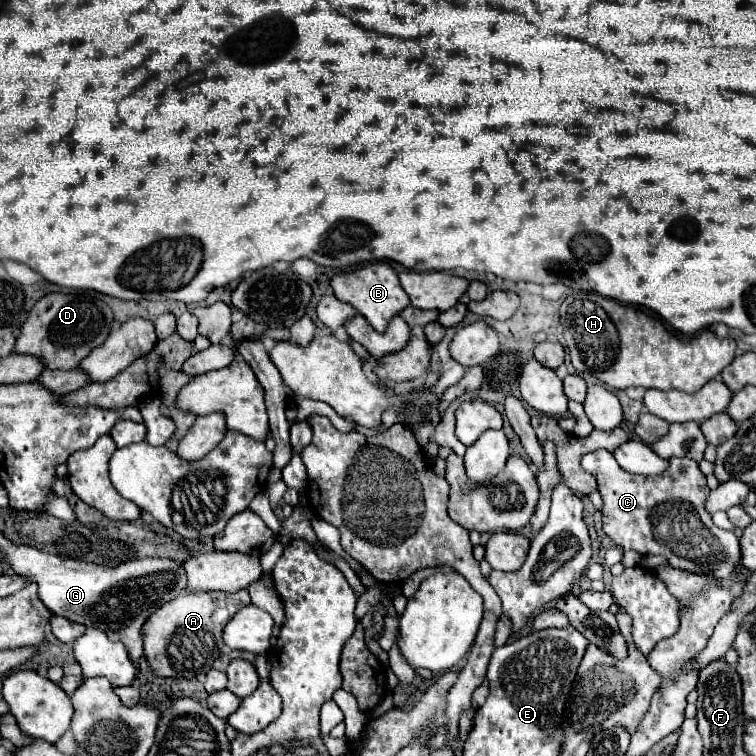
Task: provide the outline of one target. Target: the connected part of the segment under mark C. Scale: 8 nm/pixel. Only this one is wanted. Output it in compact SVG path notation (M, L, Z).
M595 450L583 456L581 466L595 476L601 498L603 498L603 532L625 550L637 550L643 556L647 554L659 554L669 560L673 568L691 572L691 574L703 574L713 576L715 580L731 578L739 572L741 566L741 546L733 532L721 530L713 524L711 516L705 510L705 498L709 494L709 486L705 482L705 476L701 474L697 462L691 462L689 458L671 458L669 468L663 474L657 476L635 476L627 470L623 470L611 452L607 450Z

